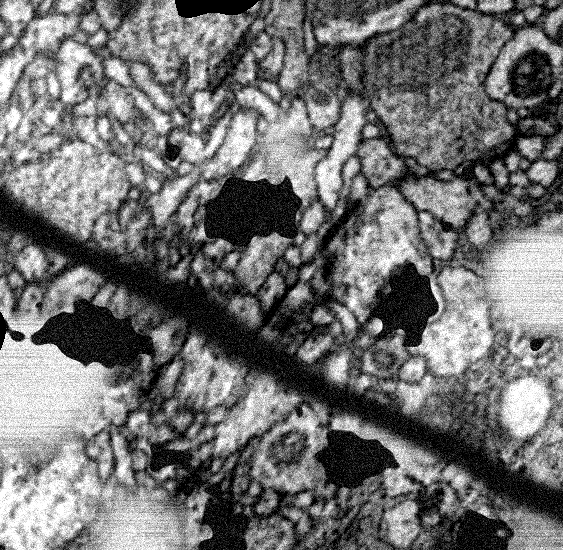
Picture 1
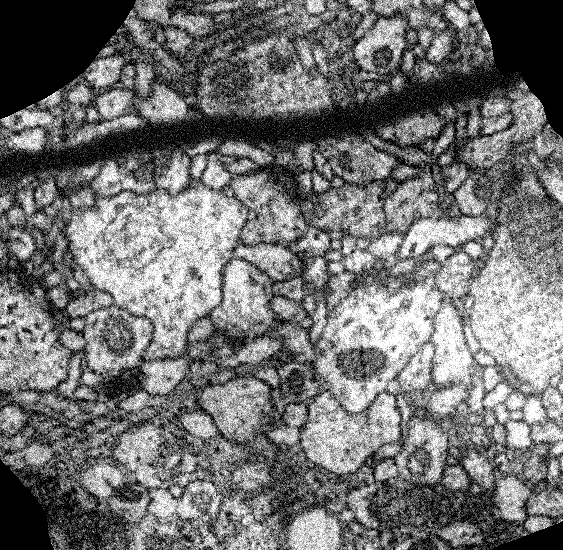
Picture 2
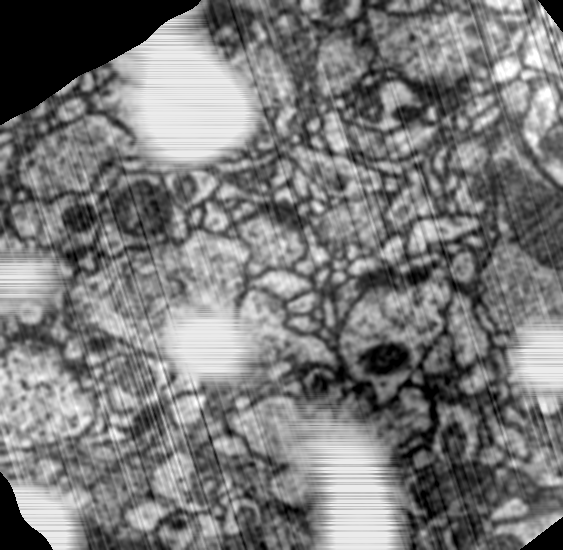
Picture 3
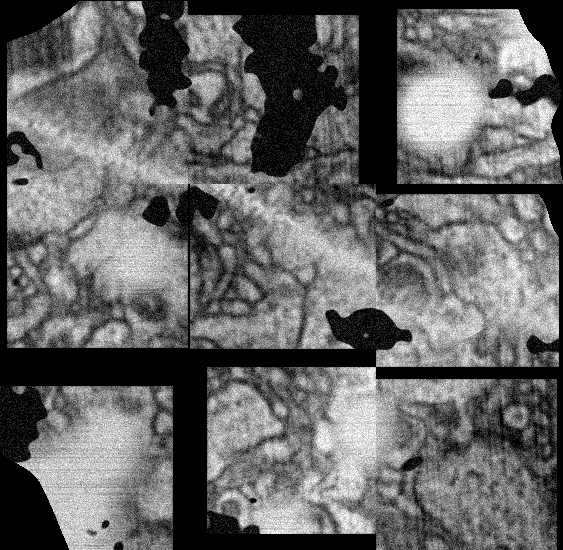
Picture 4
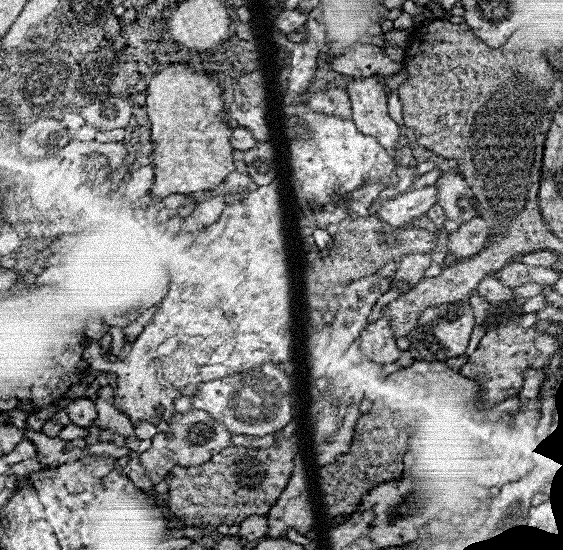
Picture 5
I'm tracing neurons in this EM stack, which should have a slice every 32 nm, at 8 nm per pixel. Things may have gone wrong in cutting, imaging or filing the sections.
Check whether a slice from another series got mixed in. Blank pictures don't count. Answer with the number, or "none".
none

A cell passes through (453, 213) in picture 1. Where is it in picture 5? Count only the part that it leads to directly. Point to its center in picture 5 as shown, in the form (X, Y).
(370, 101)

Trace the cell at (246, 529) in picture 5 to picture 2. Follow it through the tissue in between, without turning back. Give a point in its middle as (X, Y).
(111, 102)

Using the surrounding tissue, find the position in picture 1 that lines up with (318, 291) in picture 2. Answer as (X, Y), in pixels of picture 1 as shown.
(314, 304)

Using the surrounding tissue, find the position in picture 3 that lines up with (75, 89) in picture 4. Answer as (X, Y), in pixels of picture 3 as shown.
(528, 173)

